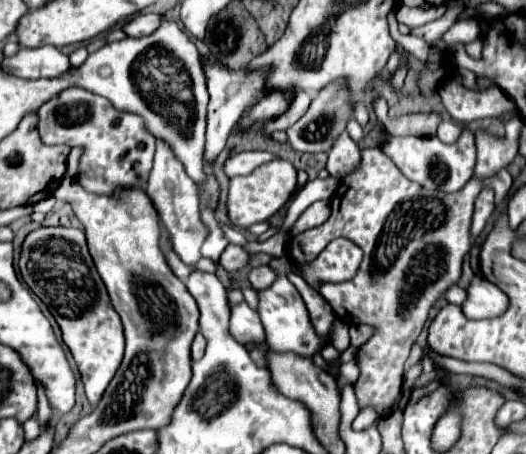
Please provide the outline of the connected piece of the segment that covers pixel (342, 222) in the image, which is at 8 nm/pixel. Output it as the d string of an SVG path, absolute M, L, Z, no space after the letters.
M365 148L361 150L361 166L347 174L339 188L337 198L331 198L331 216L317 228L305 230L293 238L293 260L297 264L313 262L319 252L333 240L333 238L349 238L363 250L363 262L357 274L347 282L337 284L323 284L319 292L331 304L337 318L347 324L371 324L379 330L379 336L373 336L365 342L357 352L359 362L359 378L355 382L355 392L359 398L359 406L375 406L381 416L391 412L393 402L399 394L403 382L403 364L409 356L411 344L419 336L425 326L427 314L437 298L441 298L457 280L461 278L461 262L463 256L469 252L471 236L469 236L469 220L473 212L473 200L479 192L481 182L469 180L465 188L455 194L445 192L429 192L419 184L401 176L397 166L381 152L381 148Z

